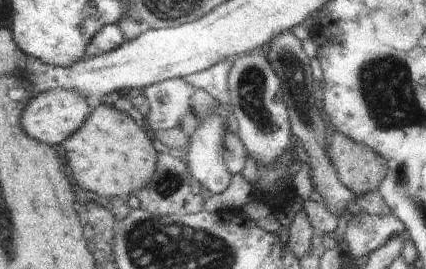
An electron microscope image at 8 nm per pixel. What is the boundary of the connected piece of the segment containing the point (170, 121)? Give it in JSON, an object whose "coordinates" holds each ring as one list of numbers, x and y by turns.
{"coordinates":[[170,78,146,88,145,96,149,102,149,114,146,115,146,121,153,131,178,127,185,113,193,111,191,97,195,89,185,78]]}

